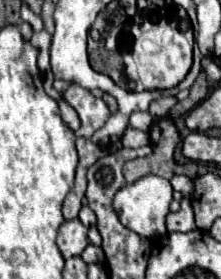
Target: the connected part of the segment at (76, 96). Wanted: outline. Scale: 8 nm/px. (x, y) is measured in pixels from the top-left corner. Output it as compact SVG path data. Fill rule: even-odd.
M71 84L65 94L63 94L63 100L75 108L75 112L79 114L79 120L81 120L81 126L79 130L75 132L77 136L83 136L83 138L91 138L93 132L97 132L109 118L109 108L105 106L105 102L101 98L95 98L89 90L77 86L77 84Z

